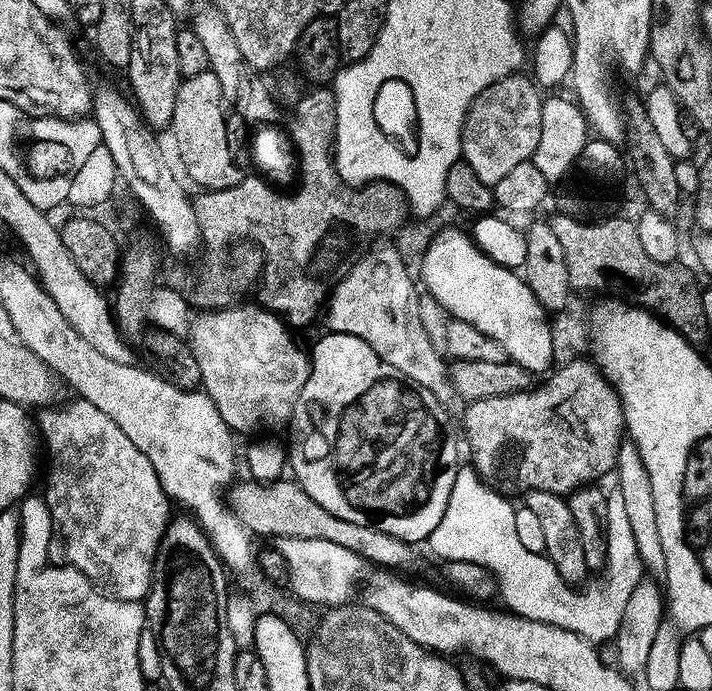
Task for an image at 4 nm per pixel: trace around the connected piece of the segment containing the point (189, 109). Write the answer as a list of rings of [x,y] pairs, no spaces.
[[[212,71],[195,74],[194,77],[181,79],[178,86],[178,94],[174,98],[174,118],[170,125],[170,132],[174,134],[174,142],[189,178],[201,189],[216,191],[218,189],[228,189],[237,185],[245,177],[245,171],[234,162],[234,156],[228,140],[228,120],[224,117],[226,103],[223,98],[221,83]]]

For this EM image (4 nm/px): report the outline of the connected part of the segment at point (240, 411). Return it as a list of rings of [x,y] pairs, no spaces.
[[[240,304],[237,308],[224,308],[221,312],[212,312],[200,328],[198,355],[202,366],[202,388],[208,397],[218,406],[218,414],[233,433],[260,432],[256,434],[276,434],[279,428],[289,427],[296,409],[302,386],[312,373],[313,357],[308,356],[300,340],[288,329],[289,321],[279,312],[267,306],[251,308]]]

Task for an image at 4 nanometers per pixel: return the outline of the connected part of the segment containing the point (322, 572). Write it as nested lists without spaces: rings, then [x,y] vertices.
[[[275,537],[275,549],[286,562],[288,571],[287,587],[300,600],[308,604],[335,606],[346,604],[356,592],[356,579],[364,572],[366,561],[354,550],[348,550],[337,542],[304,537]]]

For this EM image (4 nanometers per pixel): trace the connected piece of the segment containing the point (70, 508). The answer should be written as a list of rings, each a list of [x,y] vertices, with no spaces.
[[[72,398],[69,404],[59,404],[39,409],[38,436],[42,441],[43,451],[44,448],[48,451],[48,477],[44,480],[42,495],[46,506],[50,510],[50,518],[52,519],[55,535],[59,539],[60,536],[64,539],[65,557],[63,556],[63,559],[71,567],[77,568],[88,580],[92,581],[101,592],[112,596],[115,600],[143,601],[152,585],[152,568],[156,565],[156,551],[160,545],[160,539],[164,537],[168,521],[174,515],[173,501],[170,499],[167,490],[162,486],[154,466],[150,466],[150,458],[146,458],[146,454],[142,454],[142,450],[138,450],[138,446],[134,446],[134,442],[130,442],[130,438],[126,438],[126,434],[122,434],[122,430],[118,430],[118,422],[114,422],[114,418],[102,414],[102,410],[98,410],[98,406],[94,406],[88,400]]]

